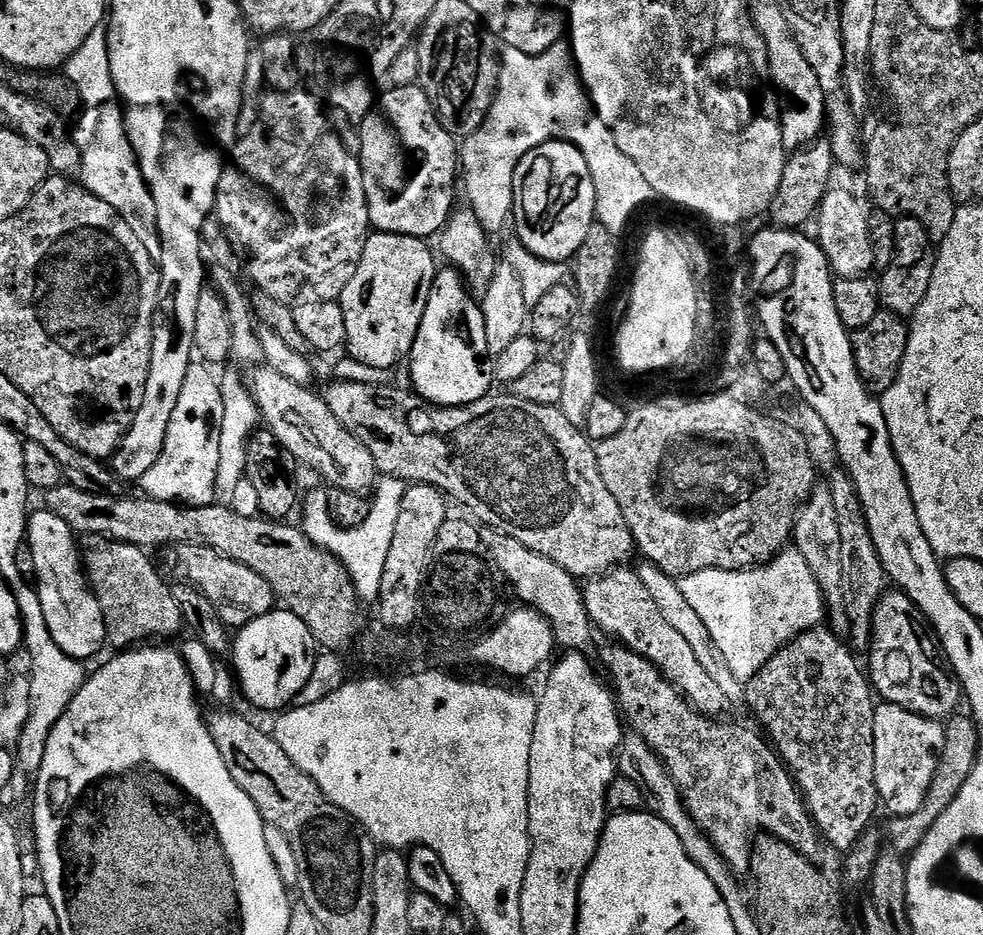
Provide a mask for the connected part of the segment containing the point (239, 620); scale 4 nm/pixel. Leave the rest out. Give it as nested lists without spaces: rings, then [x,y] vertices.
[[[209,548],[177,552],[180,553],[177,554],[176,560],[180,563],[185,578],[188,579],[185,581],[189,585],[196,586],[200,584],[198,582],[201,580],[204,583],[202,588],[205,593],[211,594],[217,601],[225,600],[228,603],[226,616],[232,624],[233,622],[236,623],[236,626],[249,624],[254,618],[265,616],[267,612],[271,612],[277,607],[278,597],[272,591],[270,582],[266,578],[262,578],[262,574],[250,570],[250,566],[246,566],[242,562],[234,562],[230,558],[218,554],[218,550],[210,550]]]

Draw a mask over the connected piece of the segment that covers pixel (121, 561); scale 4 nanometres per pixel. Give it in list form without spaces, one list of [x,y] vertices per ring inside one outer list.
[[[86,536],[82,540],[82,563],[84,566],[85,573],[88,577],[88,583],[92,589],[92,592],[98,598],[98,602],[102,606],[102,614],[104,615],[104,621],[106,622],[106,630],[108,631],[107,643],[113,644],[116,650],[128,650],[133,646],[143,645],[145,642],[160,642],[163,636],[176,636],[184,628],[184,620],[180,617],[181,609],[178,607],[176,600],[173,596],[173,589],[168,589],[164,585],[162,577],[156,573],[154,565],[148,561],[149,553],[145,549],[134,546],[133,544],[124,544],[120,540],[109,540],[106,536]]]

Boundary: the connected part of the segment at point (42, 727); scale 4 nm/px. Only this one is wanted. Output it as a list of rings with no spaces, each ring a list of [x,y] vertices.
[[[42,622],[25,623],[23,645],[25,651],[28,650],[30,658],[30,668],[28,668],[31,680],[30,714],[16,751],[16,757],[19,769],[28,770],[28,773],[32,774],[41,766],[43,748],[58,718],[62,716],[77,691],[88,679],[88,670],[85,670],[87,667],[81,661],[70,658],[58,647],[50,637],[49,627]]]

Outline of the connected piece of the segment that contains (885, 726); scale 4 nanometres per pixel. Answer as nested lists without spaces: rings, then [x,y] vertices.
[[[881,703],[881,708],[870,716],[870,743],[874,754],[874,778],[879,803],[892,818],[903,818],[914,814],[922,806],[924,797],[928,795],[928,787],[936,777],[938,750],[944,747],[944,728],[935,719],[928,719],[912,713],[902,706]]]

